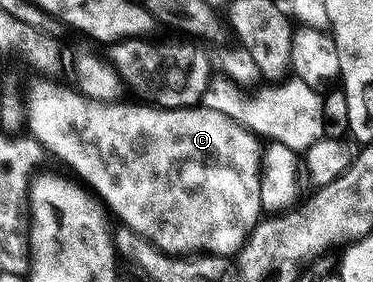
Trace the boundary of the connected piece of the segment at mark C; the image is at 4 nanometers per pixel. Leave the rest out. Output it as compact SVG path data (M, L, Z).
M35 79L27 89L27 101L25 97L25 129L34 137L48 154L51 153L59 161L64 161L70 172L80 182L86 183L91 192L103 202L104 206L112 214L115 213L128 225L130 232L137 237L143 237L151 242L156 249L168 255L210 255L216 259L222 259L230 255L238 254L247 242L247 236L255 230L261 220L263 204L261 203L261 179L264 150L259 147L260 138L239 122L235 122L229 115L223 115L219 111L202 107L190 109L161 109L150 103L135 103L139 105L126 105L126 100L116 99L109 101L95 101L79 92L78 88L66 89L55 79Z

